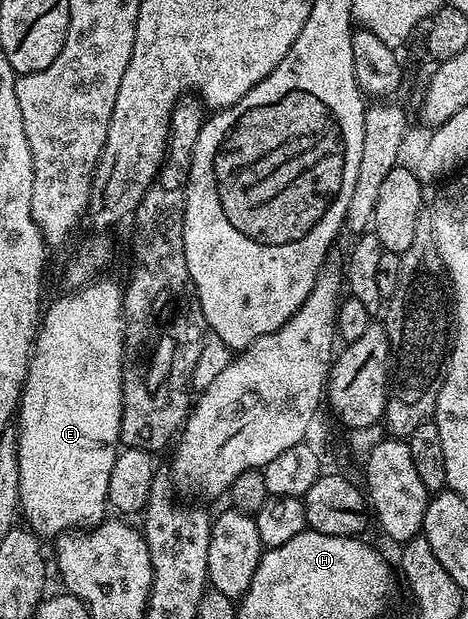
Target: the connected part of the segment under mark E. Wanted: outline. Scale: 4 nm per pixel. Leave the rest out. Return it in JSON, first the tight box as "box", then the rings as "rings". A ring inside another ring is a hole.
{"box":[17,278,125,537],"rings":[[[96,278],[94,281],[80,286],[72,295],[59,299],[51,308],[41,315],[39,333],[35,337],[35,350],[31,352],[31,368],[27,371],[27,379],[23,383],[23,395],[17,408],[17,461],[20,463],[20,495],[18,510],[27,520],[26,526],[39,537],[51,535],[58,537],[76,529],[90,529],[96,523],[102,523],[108,514],[107,494],[109,493],[109,473],[113,473],[113,461],[121,450],[119,430],[121,429],[121,413],[123,412],[123,336],[125,320],[123,317],[124,288],[118,287],[111,279]]]}

